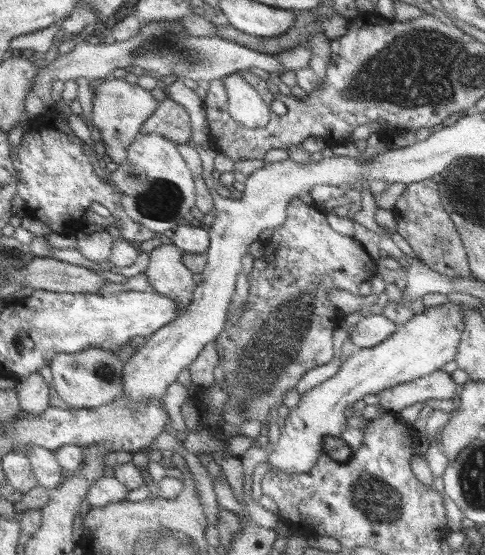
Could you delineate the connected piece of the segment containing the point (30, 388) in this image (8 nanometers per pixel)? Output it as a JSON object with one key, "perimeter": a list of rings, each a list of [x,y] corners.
{"perimeter":[[[34,373],[24,380],[20,380],[17,387],[19,389],[22,410],[40,415],[52,405],[50,395],[54,386],[40,373]]]}

